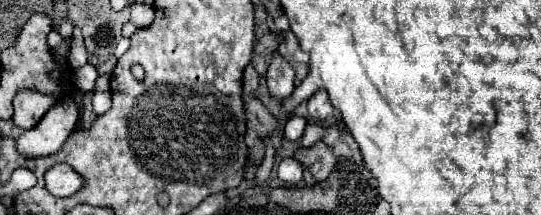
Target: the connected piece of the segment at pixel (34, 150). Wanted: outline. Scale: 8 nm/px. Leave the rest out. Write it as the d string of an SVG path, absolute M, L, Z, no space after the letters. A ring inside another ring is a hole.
M74 101L56 103L42 121L16 137L16 151L22 157L46 157L56 153L66 137L74 131L78 121L78 107Z

